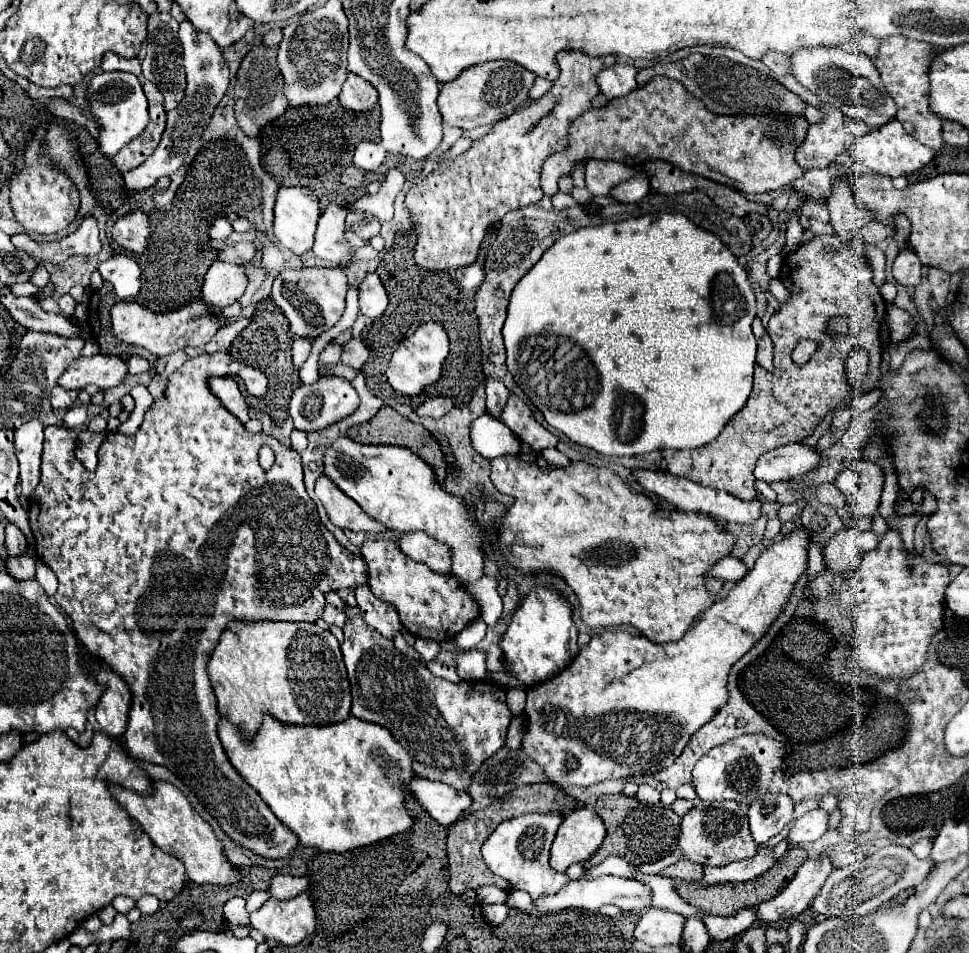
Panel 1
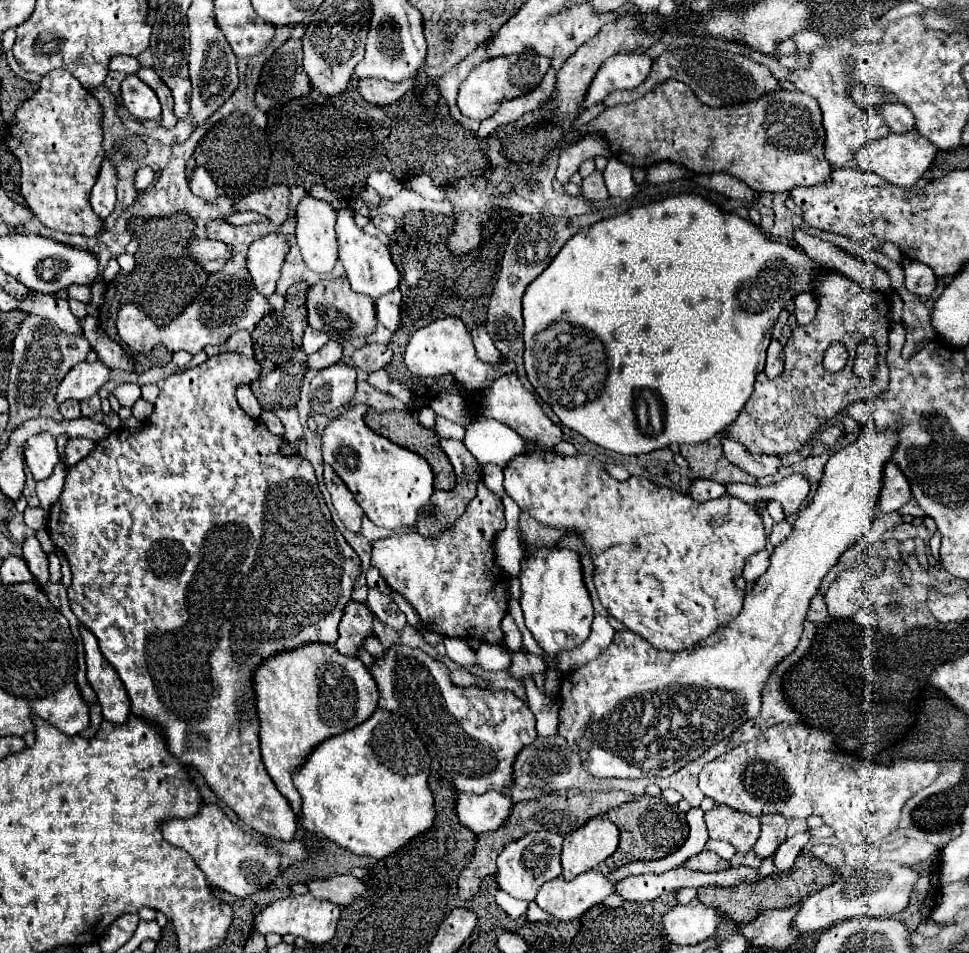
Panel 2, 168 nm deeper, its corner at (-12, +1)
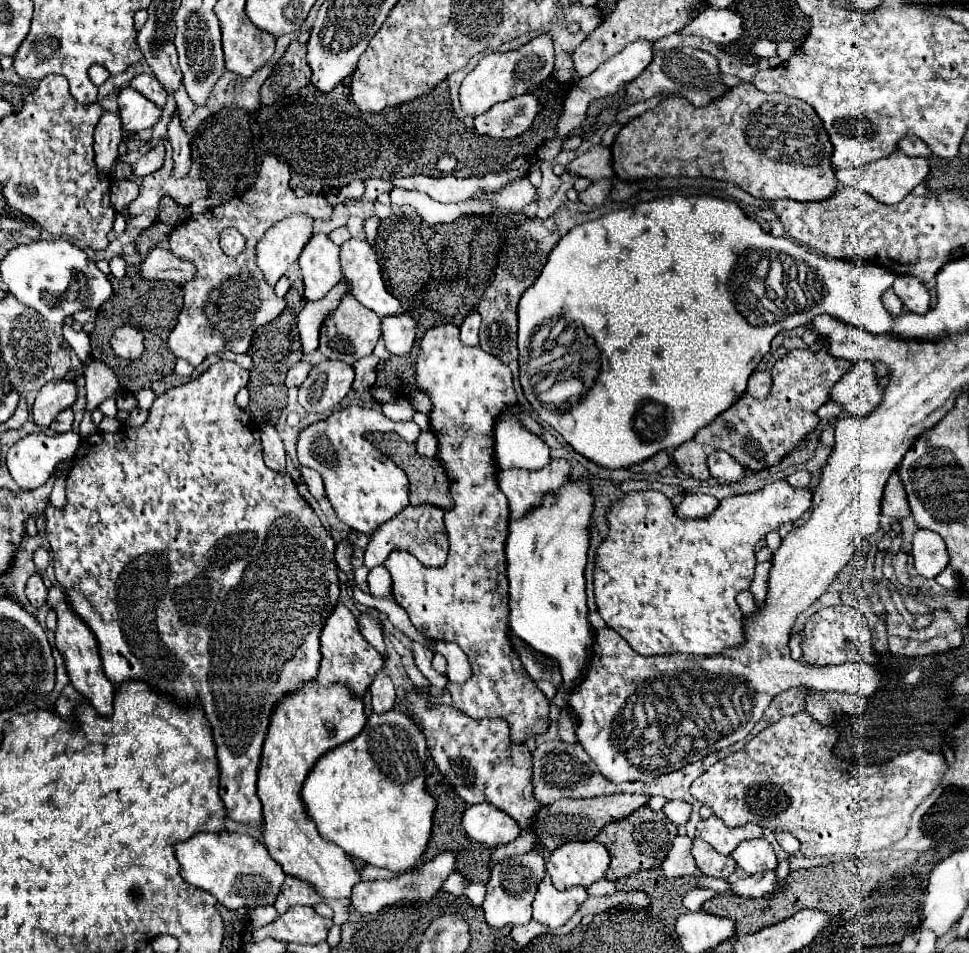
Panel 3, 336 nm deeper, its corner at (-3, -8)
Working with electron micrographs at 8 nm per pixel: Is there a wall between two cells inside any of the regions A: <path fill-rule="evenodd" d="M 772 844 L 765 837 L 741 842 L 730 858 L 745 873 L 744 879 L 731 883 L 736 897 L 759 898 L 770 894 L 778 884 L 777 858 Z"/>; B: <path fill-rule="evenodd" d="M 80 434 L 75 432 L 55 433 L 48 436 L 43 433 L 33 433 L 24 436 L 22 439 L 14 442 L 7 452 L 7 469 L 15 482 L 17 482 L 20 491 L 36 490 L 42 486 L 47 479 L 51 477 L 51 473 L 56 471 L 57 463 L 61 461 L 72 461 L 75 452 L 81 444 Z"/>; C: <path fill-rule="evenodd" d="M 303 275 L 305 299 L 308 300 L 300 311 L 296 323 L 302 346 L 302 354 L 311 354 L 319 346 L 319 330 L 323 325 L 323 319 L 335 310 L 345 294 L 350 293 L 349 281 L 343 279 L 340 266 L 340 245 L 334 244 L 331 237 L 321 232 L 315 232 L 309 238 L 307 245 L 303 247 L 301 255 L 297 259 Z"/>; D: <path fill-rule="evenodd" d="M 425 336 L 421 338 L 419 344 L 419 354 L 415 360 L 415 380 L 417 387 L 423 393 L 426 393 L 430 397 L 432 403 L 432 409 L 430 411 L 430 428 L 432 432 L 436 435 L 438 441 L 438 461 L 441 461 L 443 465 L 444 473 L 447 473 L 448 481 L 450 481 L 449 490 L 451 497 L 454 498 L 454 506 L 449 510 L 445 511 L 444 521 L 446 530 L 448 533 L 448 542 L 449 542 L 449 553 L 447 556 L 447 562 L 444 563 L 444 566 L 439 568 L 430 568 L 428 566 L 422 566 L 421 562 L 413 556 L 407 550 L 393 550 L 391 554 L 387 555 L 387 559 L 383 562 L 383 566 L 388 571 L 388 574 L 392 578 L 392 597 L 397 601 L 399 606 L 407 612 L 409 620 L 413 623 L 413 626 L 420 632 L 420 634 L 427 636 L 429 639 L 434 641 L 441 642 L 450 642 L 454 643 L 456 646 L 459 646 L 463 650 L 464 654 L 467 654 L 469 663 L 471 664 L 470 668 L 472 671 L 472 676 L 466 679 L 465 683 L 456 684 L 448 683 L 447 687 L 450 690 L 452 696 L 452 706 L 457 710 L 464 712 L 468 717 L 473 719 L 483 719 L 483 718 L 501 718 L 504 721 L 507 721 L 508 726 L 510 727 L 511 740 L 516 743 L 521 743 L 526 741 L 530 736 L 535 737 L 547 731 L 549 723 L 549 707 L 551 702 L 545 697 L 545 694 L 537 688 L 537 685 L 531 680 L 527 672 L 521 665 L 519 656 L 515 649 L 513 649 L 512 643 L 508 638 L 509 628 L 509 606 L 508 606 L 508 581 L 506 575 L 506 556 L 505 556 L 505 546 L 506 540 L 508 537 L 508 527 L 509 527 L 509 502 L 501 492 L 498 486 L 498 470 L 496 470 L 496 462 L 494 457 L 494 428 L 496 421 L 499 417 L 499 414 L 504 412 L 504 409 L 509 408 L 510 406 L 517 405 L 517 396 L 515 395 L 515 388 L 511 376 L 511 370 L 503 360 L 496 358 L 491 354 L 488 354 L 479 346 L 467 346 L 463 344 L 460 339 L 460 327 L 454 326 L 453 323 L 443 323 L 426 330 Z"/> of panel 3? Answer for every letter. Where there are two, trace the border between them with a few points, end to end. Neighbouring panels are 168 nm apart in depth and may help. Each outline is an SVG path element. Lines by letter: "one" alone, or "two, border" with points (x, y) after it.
A: two, border (774, 869), (760, 872), (746, 875)
B: one
C: two, border (342, 279), (322, 297), (308, 301)
D: one

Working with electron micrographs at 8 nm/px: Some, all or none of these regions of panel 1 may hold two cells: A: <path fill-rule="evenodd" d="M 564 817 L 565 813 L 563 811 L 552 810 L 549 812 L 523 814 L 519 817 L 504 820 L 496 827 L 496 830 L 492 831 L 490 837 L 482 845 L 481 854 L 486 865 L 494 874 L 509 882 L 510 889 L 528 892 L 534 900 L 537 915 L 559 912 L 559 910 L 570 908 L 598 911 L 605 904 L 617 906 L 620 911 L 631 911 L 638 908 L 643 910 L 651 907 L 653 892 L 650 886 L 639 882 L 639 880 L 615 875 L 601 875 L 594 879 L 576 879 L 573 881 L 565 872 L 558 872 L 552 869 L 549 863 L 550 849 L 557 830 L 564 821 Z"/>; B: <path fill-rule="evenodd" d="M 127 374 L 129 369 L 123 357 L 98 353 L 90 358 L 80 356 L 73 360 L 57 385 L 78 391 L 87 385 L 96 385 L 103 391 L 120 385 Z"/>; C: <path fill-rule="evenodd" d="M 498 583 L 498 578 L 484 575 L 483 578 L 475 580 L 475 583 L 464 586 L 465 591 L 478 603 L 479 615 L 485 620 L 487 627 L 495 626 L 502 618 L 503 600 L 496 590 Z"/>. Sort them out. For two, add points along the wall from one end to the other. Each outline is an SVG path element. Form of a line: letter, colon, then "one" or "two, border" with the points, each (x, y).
A: two, border (572, 881), (569, 881), (555, 893), (543, 895), (534, 901)
B: one
C: one

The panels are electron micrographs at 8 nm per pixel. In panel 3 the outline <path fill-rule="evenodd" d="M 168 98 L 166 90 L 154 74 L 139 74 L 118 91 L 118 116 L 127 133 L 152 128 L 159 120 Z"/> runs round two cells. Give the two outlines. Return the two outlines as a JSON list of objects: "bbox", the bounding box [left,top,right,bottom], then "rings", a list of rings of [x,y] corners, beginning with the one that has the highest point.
[{"bbox":[128,73,168,109],"rings":[[[144,73],[134,76],[128,86],[133,88],[133,90],[137,90],[137,92],[141,93],[142,96],[145,96],[147,100],[153,102],[160,109],[163,109],[165,106],[168,98],[167,92],[163,89],[163,85],[154,78],[154,74]]]},{"bbox":[117,85,162,134],"rings":[[[128,85],[118,91],[117,102],[122,126],[130,134],[152,128],[162,113],[162,109]]]}]

